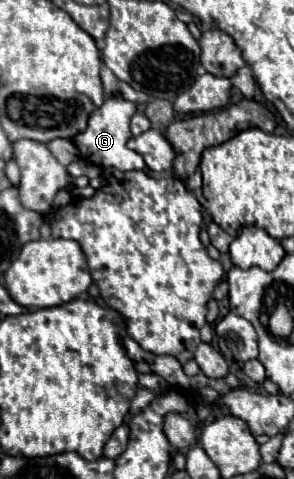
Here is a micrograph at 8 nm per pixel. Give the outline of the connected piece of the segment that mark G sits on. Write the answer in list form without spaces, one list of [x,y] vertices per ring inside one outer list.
[[[105,95],[103,105],[97,107],[89,115],[87,127],[81,133],[75,133],[75,137],[73,137],[73,143],[79,149],[79,155],[85,161],[89,161],[97,167],[113,167],[113,169],[119,169],[119,171],[131,171],[131,169],[149,171],[143,157],[137,151],[127,147],[127,141],[133,137],[131,129],[129,129],[129,123],[131,123],[131,117],[135,113],[137,113],[135,103],[131,103],[131,101],[127,101],[119,95]]]

